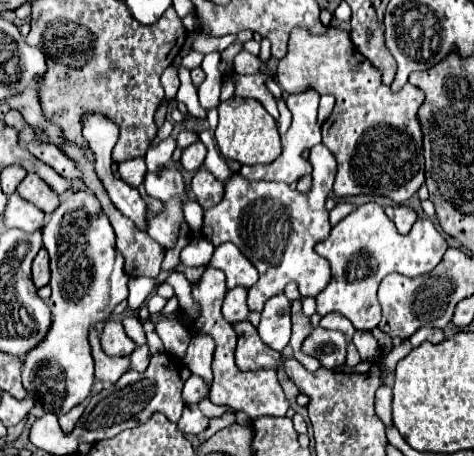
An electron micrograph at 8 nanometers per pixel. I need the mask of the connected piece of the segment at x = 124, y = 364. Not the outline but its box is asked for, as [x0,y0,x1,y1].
[89,327,129,383]

